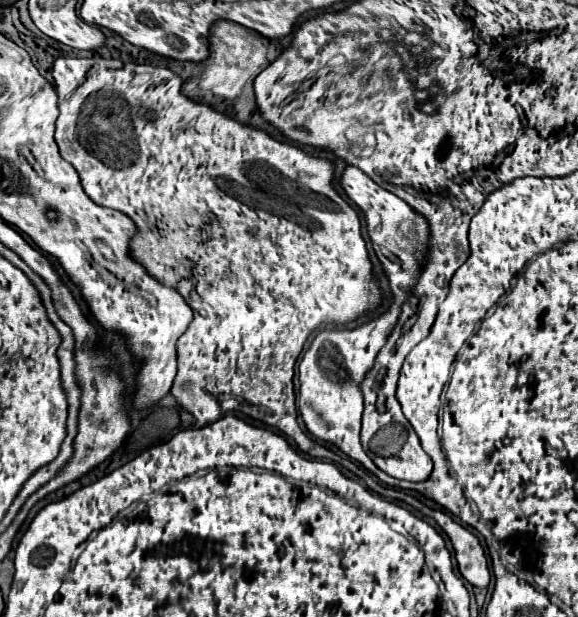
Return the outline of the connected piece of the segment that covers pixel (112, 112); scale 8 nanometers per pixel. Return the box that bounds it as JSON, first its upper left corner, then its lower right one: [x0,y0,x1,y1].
[53,57,489,587]

